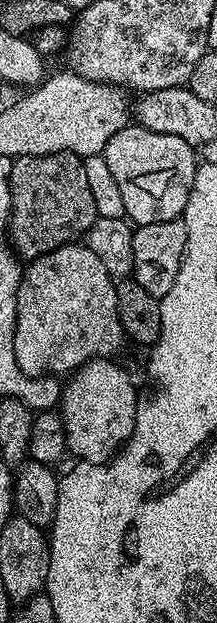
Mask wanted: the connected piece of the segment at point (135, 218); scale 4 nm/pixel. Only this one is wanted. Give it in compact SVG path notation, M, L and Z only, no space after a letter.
M137 123L127 124L108 139L104 156L120 186L124 211L135 226L179 220L185 214L196 168L195 146L176 135L148 131Z

